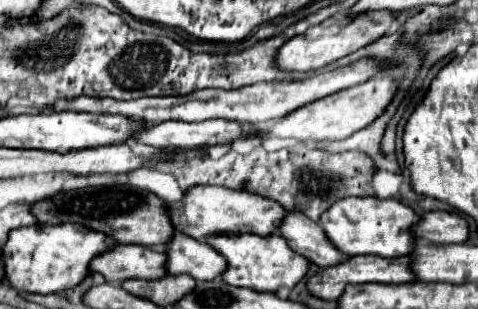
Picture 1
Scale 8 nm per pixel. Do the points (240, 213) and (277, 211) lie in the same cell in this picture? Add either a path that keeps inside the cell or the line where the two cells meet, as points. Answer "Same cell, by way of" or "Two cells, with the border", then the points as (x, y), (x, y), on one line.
Same cell, by way of (260, 217)

